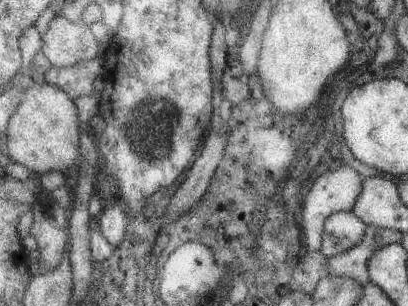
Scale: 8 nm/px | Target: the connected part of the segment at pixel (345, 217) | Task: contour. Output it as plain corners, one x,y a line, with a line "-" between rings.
351,212
331,214
323,224
319,254
327,260
357,246
365,234
365,224

